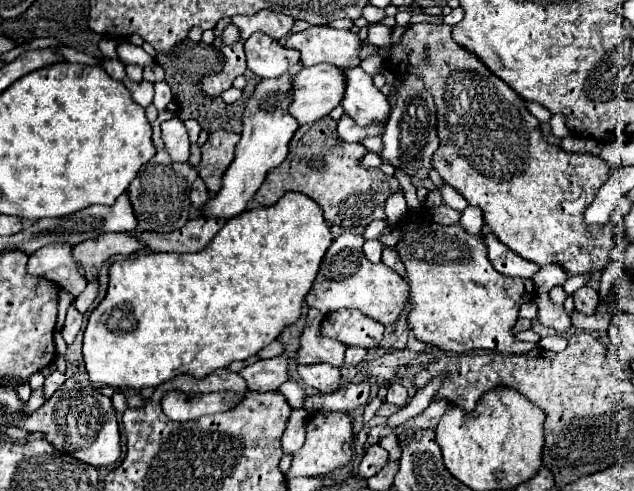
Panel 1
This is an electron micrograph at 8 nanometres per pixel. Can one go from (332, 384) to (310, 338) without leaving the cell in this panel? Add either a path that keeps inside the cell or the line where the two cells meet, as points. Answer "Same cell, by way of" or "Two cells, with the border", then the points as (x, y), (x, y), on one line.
Two cells, with the border (297, 364), (312, 365), (319, 363), (328, 363), (331, 364), (333, 367), (340, 369)

